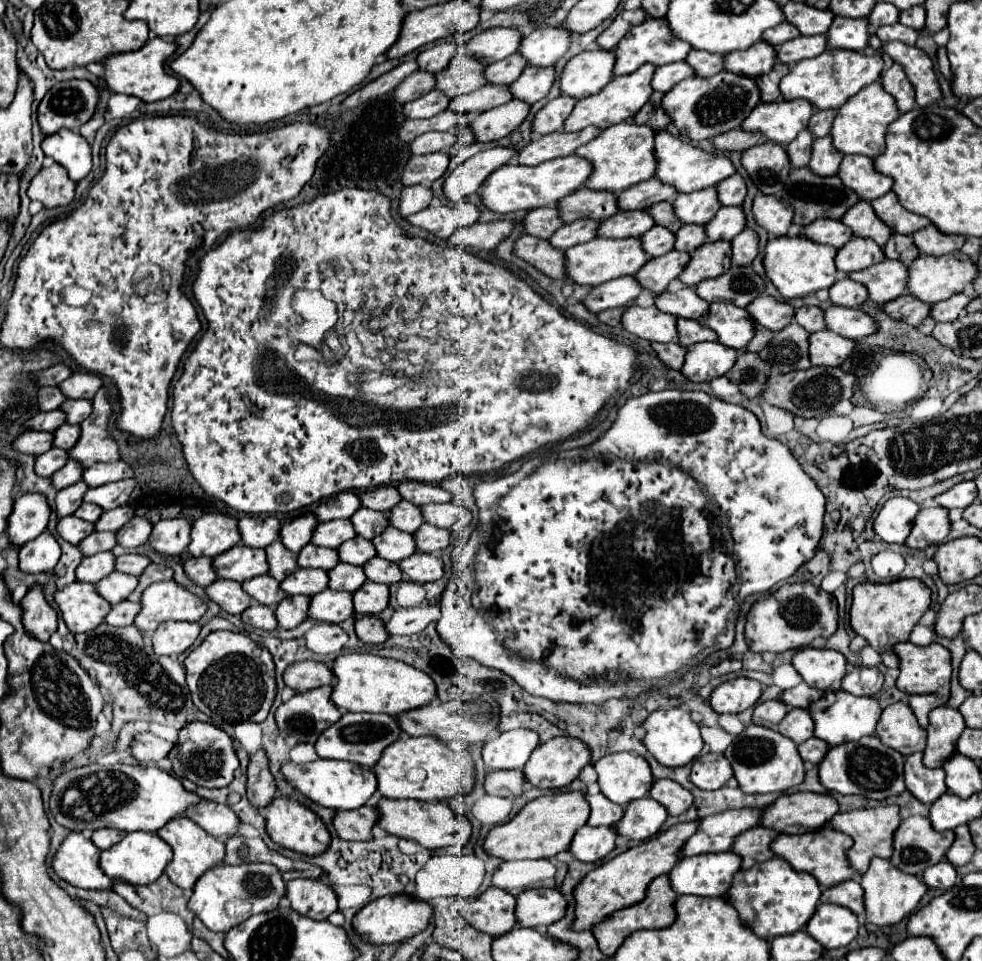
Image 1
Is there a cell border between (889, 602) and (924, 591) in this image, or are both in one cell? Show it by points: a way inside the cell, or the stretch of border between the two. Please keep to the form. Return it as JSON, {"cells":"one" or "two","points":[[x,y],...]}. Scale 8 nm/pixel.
{"cells":"one","points":[[906,599]]}

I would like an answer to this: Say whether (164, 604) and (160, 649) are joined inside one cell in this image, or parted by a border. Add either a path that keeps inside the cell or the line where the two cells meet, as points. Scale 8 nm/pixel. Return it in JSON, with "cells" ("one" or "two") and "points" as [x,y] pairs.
{"cells":"two","points":[[149,636],[155,629],[157,629],[157,627],[161,623],[164,623],[165,621],[171,620],[199,622]]}

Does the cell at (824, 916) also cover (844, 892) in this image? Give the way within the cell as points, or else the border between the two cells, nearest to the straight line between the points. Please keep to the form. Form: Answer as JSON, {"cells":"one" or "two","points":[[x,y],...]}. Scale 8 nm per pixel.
{"cells":"two","points":[[820,904],[832,903],[843,907],[847,907],[847,909],[853,911],[853,913],[857,915],[858,920],[862,922]]}

